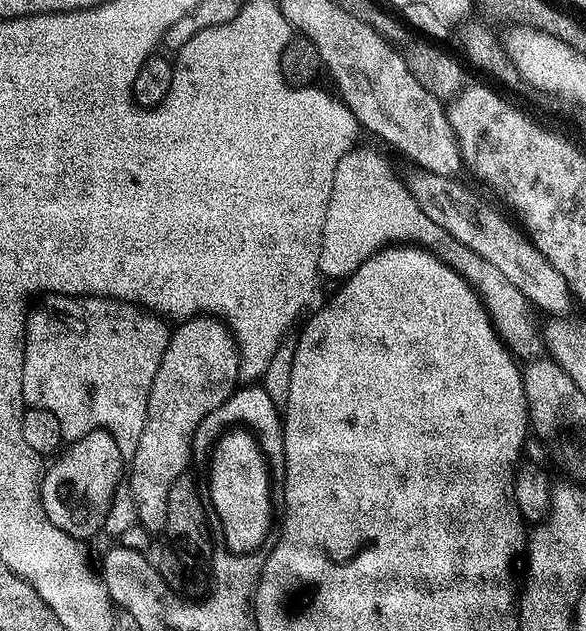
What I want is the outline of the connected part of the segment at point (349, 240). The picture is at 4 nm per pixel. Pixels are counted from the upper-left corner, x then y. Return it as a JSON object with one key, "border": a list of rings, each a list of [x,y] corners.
{"border":[[[365,144],[349,150],[339,163],[332,179],[331,195],[328,198],[328,212],[324,216],[322,247],[318,261],[318,273],[323,279],[350,277],[364,260],[373,254],[379,254],[387,246],[409,244],[423,250],[429,250],[440,261],[448,264],[474,290],[475,296],[482,302],[487,317],[503,346],[518,360],[529,360],[543,353],[544,343],[539,327],[534,327],[532,307],[526,297],[498,269],[488,264],[484,256],[464,248],[456,236],[444,232],[440,224],[432,224],[428,216],[416,204],[405,181],[397,178],[389,162]]]}

